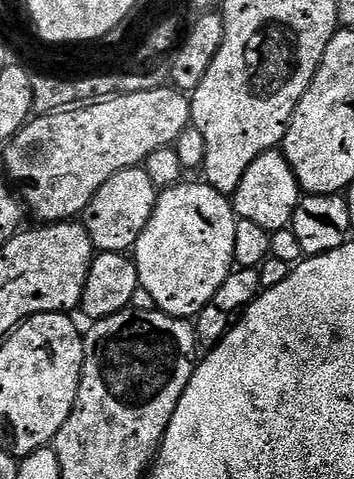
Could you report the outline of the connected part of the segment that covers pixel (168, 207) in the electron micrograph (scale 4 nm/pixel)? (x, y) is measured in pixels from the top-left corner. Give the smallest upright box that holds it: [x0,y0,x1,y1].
[134,180,237,319]

